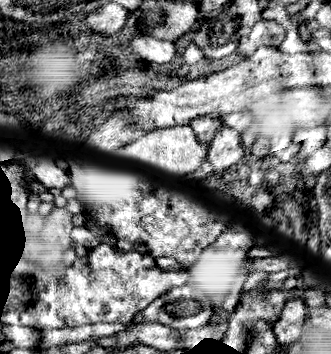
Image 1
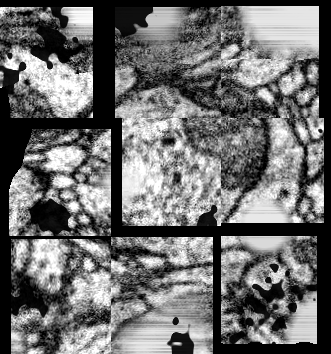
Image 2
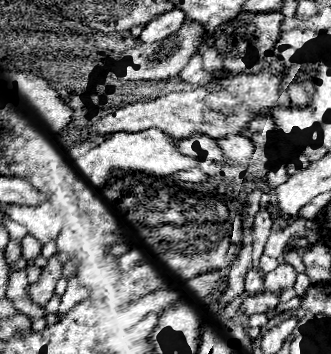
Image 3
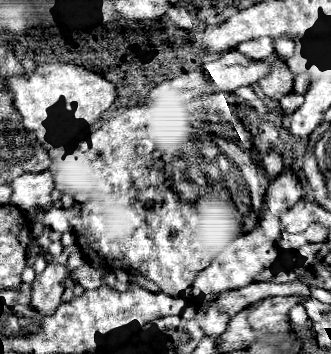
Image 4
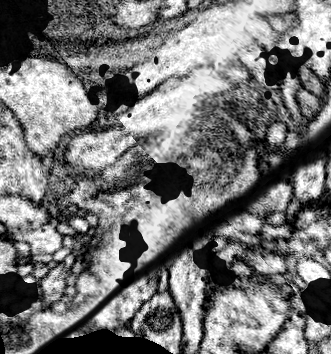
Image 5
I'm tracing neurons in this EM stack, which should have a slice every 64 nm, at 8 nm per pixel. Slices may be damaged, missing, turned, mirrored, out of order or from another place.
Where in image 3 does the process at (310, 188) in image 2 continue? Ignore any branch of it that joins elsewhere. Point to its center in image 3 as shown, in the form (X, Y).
(318, 261)

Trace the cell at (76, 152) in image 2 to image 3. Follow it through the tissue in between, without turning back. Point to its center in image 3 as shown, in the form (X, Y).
(1, 190)

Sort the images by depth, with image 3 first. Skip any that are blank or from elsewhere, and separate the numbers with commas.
3, 5, 1, 4, 2

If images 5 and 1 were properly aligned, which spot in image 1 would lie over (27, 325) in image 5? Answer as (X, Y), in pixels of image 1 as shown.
(38, 281)

